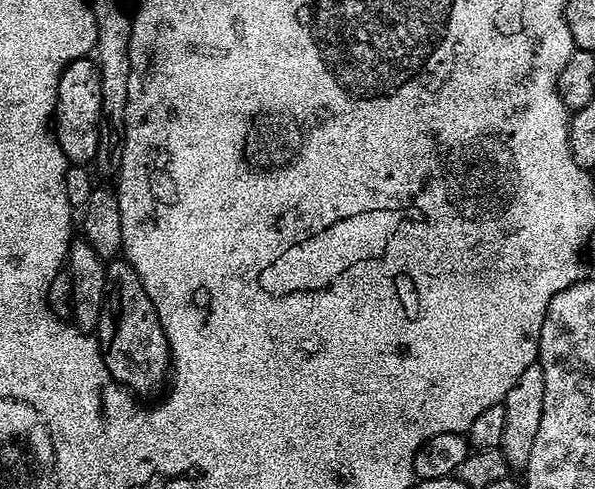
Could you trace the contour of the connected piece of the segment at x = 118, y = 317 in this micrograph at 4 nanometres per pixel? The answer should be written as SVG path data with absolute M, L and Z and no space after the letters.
M108 260L105 268L107 270L105 313L109 321L111 317L112 329L111 338L103 349L103 366L109 367L112 382L126 385L130 392L136 395L155 392L158 394L169 377L171 348L167 346L167 336L159 322L156 305L149 299L137 271L127 260Z

